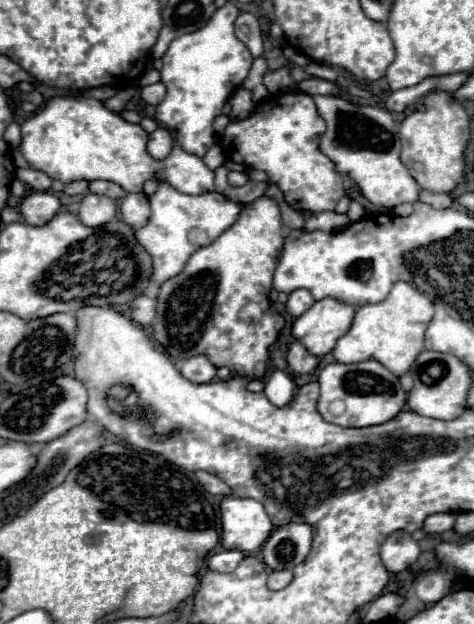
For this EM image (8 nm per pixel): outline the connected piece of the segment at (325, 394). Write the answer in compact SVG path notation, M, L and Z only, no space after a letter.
M365 360L357 364L339 364L333 362L325 366L319 374L321 394L317 402L319 414L337 426L373 426L383 424L395 418L407 404L407 394L399 384L399 378L393 376L377 360Z

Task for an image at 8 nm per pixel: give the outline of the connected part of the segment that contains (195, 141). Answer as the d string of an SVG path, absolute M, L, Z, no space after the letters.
M233 2L217 8L213 20L205 28L175 38L163 56L161 82L167 86L165 100L157 106L155 120L177 132L177 144L189 152L189 148L213 146L213 120L223 112L229 96L249 74L251 52L235 36L233 22L239 16L239 8Z

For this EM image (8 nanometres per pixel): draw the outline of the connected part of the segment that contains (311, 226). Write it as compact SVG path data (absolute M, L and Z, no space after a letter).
M317 212L309 220L305 220L303 230L313 232L320 230L323 232L337 232L349 224L347 214L338 214L337 212Z

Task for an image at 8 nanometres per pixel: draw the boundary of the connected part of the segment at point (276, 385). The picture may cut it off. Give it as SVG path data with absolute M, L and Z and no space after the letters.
M275 370L265 384L265 396L269 398L269 402L275 406L285 406L291 402L293 394L295 394L293 380L285 372Z

